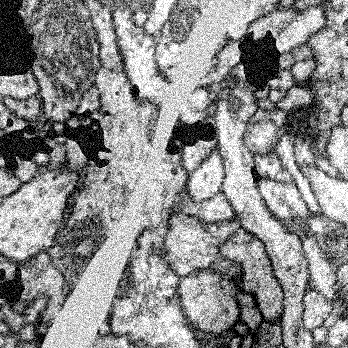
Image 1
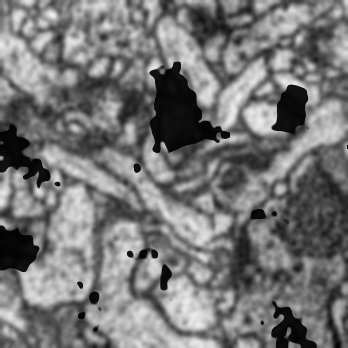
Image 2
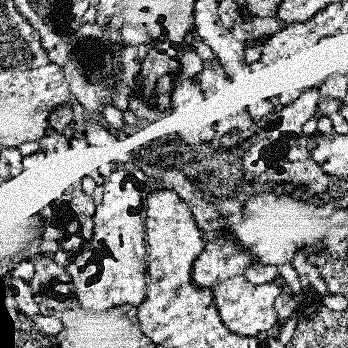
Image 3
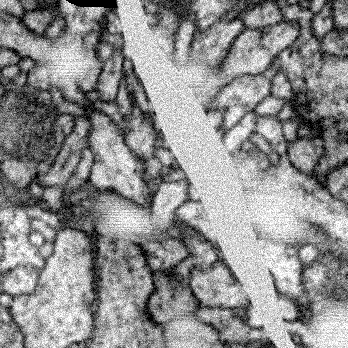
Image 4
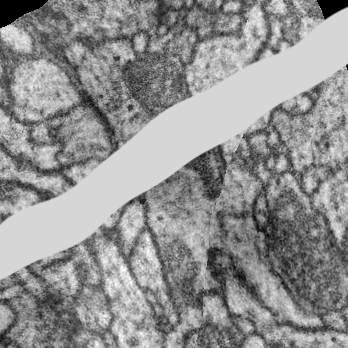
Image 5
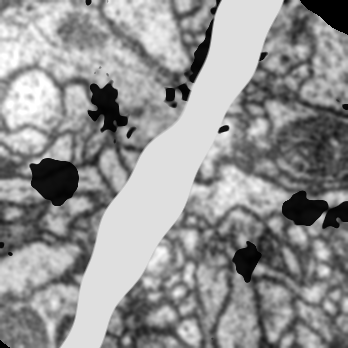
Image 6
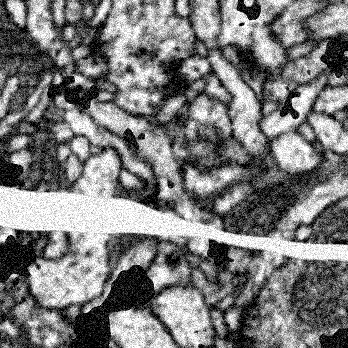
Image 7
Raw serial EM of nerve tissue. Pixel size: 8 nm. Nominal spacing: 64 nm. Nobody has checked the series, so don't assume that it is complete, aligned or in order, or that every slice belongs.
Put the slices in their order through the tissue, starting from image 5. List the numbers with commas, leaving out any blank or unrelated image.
5, 1, 6, 4, 3, 2, 7

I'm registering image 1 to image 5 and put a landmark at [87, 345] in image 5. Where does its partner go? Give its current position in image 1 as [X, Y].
[285, 95]

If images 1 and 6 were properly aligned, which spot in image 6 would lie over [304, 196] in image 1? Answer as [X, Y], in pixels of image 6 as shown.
[42, 233]

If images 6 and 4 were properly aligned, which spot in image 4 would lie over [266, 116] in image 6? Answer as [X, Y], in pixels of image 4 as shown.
[35, 186]

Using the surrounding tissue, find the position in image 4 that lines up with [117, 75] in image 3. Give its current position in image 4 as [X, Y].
[42, 141]

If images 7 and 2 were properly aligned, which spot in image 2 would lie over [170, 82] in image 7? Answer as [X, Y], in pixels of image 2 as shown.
[134, 99]

